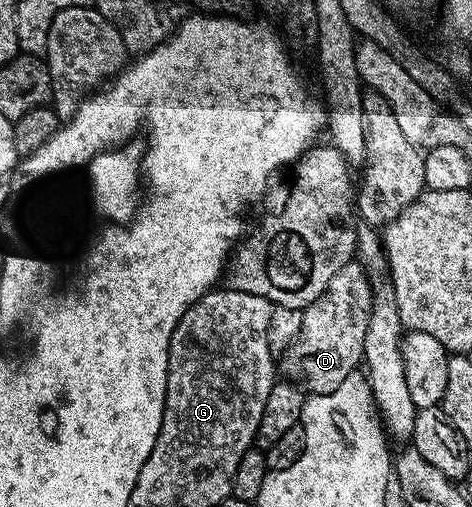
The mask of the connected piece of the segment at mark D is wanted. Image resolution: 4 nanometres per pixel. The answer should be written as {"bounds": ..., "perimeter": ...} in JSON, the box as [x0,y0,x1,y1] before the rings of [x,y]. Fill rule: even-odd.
{"bounds":[278,261,373,395],"perimeter":[[[359,261],[347,262],[339,272],[334,272],[334,280],[326,284],[322,296],[305,306],[302,316],[302,332],[290,344],[290,348],[278,359],[278,370],[285,379],[299,384],[309,395],[329,394],[346,380],[346,376],[357,373],[364,356],[366,344],[366,328],[370,324],[370,312],[372,311],[373,283],[368,283],[368,274],[363,270],[365,267]]]}

